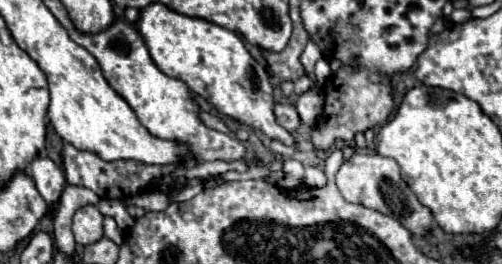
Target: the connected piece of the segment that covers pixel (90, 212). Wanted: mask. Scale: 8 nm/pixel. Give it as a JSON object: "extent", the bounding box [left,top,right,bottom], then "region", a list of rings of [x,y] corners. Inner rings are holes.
{"extent":[72,206,104,246],"region":[[[82,206],[76,210],[72,218],[72,234],[76,244],[86,246],[102,238],[102,220],[104,216],[98,212],[96,206]]]}

